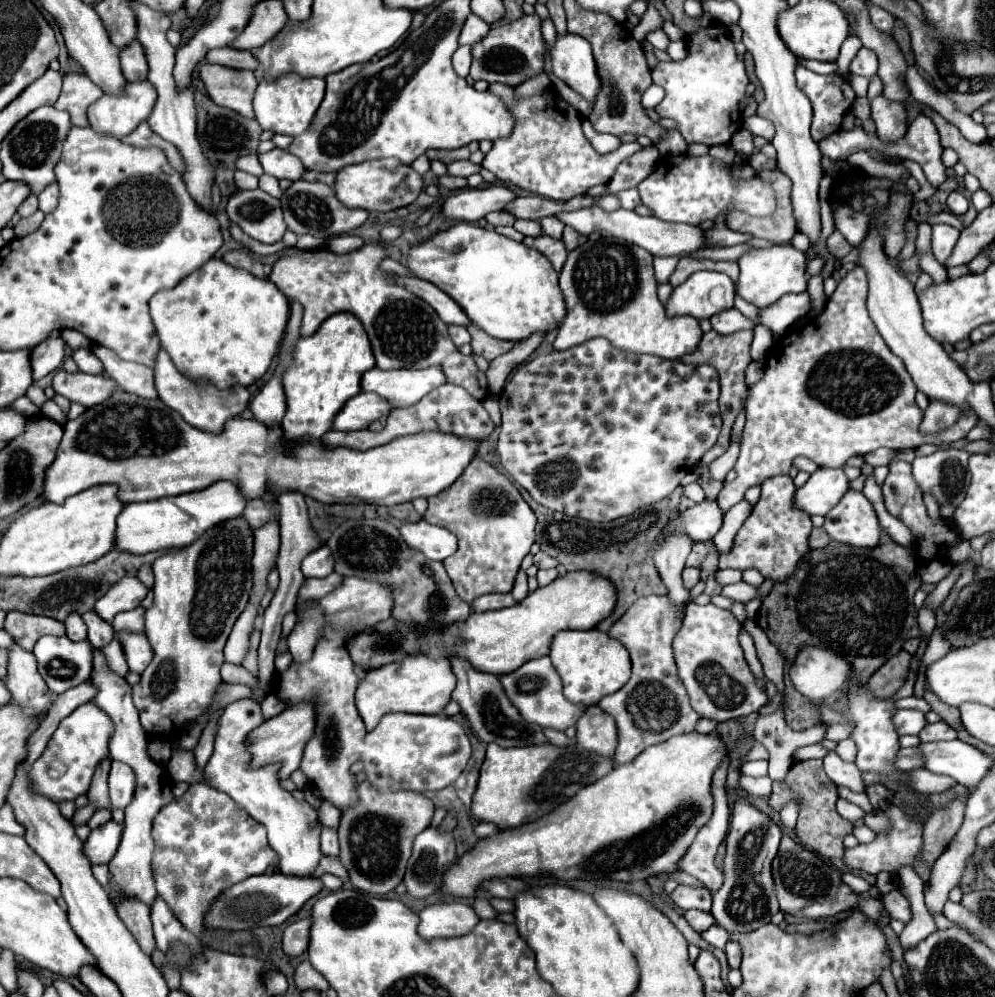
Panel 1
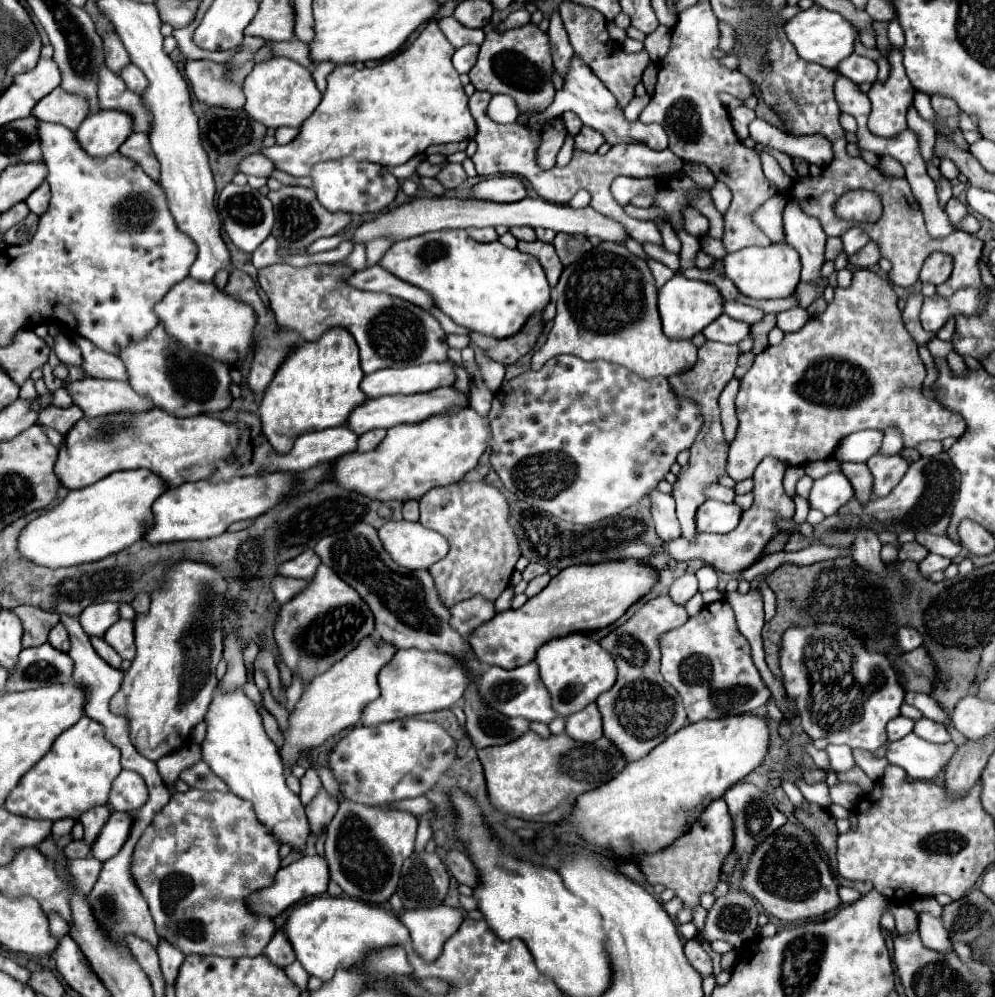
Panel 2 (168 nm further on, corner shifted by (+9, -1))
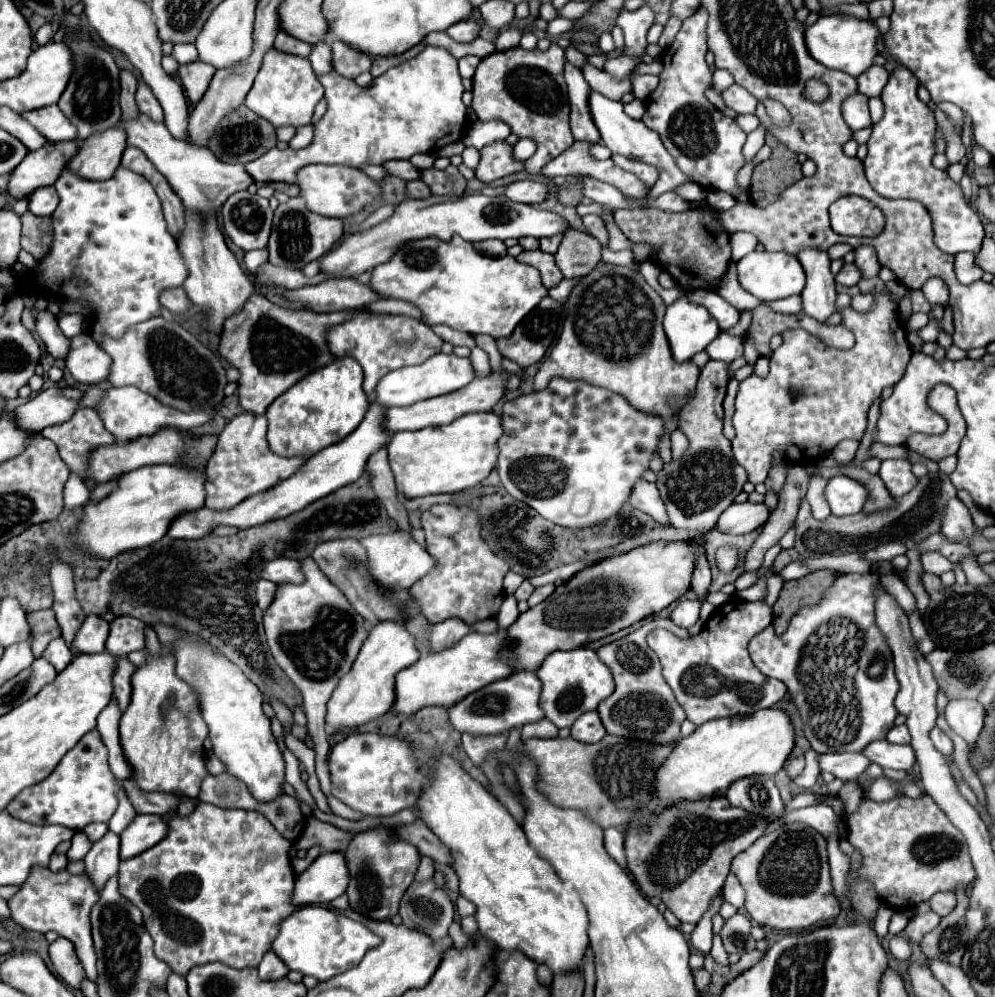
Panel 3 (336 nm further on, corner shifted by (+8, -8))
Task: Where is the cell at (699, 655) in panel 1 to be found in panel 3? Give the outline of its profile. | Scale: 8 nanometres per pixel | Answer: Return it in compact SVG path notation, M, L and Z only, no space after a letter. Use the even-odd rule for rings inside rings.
M733 598L715 608L703 630L689 640L679 640L667 630L653 630L649 634L647 644L659 656L663 678L687 712L687 720L701 726L715 718L753 714L761 708L775 706L785 696L785 684L763 676L753 666L747 652L749 640L765 630L771 624L771 618L773 610L769 604Z

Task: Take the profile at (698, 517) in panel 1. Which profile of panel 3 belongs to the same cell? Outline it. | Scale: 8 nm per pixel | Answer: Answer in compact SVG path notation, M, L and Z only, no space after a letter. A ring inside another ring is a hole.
M765 502L733 504L721 514L721 518L717 522L717 530L725 532L725 534L749 534L749 532L761 528L767 522L769 514L771 514L771 510L765 506Z

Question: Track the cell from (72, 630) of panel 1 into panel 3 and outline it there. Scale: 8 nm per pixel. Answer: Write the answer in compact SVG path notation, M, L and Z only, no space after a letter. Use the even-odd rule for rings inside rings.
M57 638L57 640L53 640L53 642L47 646L43 658L45 658L49 664L53 664L57 672L61 672L61 670L67 668L67 664L73 660L73 654L71 654L69 646L65 644L65 640L63 640L63 638Z

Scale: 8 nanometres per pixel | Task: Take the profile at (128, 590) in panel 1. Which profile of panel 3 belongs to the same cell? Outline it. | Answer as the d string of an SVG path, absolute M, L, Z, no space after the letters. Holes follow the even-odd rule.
M95 614L87 616L73 638L73 648L79 650L81 654L103 652L107 634L109 634L109 624L103 618L99 618Z

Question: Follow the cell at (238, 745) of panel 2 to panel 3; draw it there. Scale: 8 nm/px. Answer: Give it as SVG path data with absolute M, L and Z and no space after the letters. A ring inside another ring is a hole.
M203 638L177 640L171 650L177 664L177 676L199 696L199 710L209 726L213 752L227 764L227 772L241 778L259 802L277 798L285 782L285 764L271 734L271 722L261 708L263 698L259 688Z

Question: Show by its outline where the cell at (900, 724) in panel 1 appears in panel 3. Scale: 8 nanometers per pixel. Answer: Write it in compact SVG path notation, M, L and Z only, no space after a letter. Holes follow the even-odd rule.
M893 726L893 728L887 732L887 740L889 740L891 744L909 744L911 736L909 736L907 726Z

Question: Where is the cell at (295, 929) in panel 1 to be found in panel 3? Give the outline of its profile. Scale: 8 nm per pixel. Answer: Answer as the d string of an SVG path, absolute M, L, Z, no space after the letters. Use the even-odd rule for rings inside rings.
M267 952L263 956L257 970L259 970L261 980L279 980L279 978L285 978L287 972L289 972L289 968L273 952Z

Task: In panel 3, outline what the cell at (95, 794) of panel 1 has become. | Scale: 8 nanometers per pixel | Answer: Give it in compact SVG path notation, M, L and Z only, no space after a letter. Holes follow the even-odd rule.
M107 832L99 842L95 842L89 850L89 854L85 856L85 866L87 866L87 874L93 882L93 886L97 888L97 892L103 890L105 882L109 878L113 878L119 870L119 836L113 832Z

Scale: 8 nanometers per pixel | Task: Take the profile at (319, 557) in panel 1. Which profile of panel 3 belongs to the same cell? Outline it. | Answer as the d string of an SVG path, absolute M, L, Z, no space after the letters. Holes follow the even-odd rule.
M275 558L267 562L267 566L259 574L265 580L271 580L275 584L281 582L301 582L301 568L297 560L291 558Z

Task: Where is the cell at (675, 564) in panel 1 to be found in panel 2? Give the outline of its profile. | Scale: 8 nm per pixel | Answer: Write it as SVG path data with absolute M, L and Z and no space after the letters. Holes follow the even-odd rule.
M652 491L648 495L652 499L652 517L656 523L656 533L662 541L674 541L682 535L680 523L674 513L674 499L672 495L664 495L660 491Z

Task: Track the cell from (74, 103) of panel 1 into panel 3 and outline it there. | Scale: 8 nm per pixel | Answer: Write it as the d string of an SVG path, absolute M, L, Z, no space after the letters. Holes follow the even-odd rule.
M45 106L37 110L29 110L21 114L29 124L37 128L37 132L47 140L47 142L61 142L61 140L77 140L77 132L73 130L71 122L61 114L59 106Z

